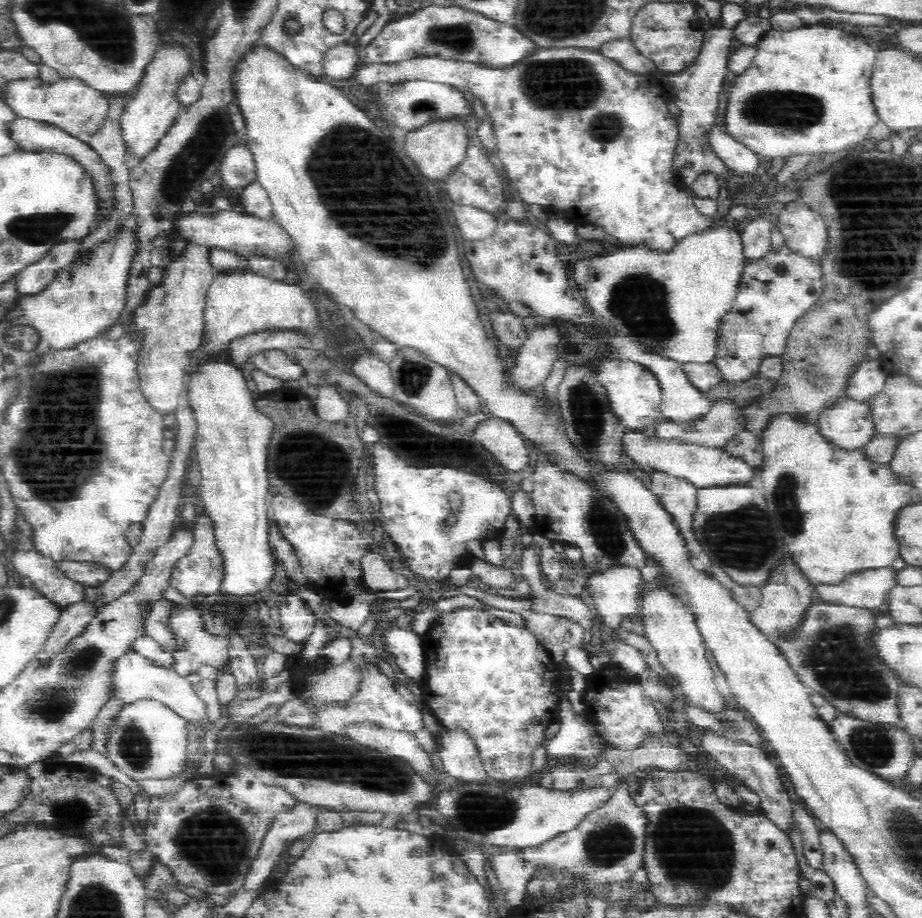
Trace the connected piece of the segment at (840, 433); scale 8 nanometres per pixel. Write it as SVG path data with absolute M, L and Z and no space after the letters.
M840 396L817 420L821 436L836 446L855 449L866 446L877 434L870 401Z

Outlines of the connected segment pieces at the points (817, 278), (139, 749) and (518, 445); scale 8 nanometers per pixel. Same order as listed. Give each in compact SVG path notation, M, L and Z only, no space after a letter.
M785 244L777 250L772 250L760 258L758 262L747 264L744 268L742 280L740 280L740 292L736 298L736 312L725 320L723 340L718 344L722 350L719 358L714 362L724 374L724 380L737 382L746 380L759 372L760 362L768 355L782 355L785 342L797 320L815 306L818 296L821 296L823 288L822 259L807 257L794 252Z
M140 697L138 700L125 703L113 716L111 723L105 726L104 750L108 760L134 781L147 779L166 779L174 776L181 769L181 762L186 758L186 736L188 734L188 721L172 710L166 703Z
M491 416L491 420L474 430L473 436L504 470L518 472L530 468L527 440L512 424Z

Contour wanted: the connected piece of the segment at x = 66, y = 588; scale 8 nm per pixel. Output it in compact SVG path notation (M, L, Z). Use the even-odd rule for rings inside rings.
M16 552L12 563L21 576L27 577L32 586L44 596L55 600L60 606L66 606L82 600L86 594L84 585L75 582L61 572L56 562L37 552Z

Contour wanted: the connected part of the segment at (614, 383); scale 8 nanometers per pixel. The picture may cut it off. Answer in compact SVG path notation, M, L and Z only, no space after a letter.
M607 360L599 369L598 381L606 387L612 411L624 421L626 428L633 430L643 430L646 426L654 423L660 414L662 400L662 389L658 377L642 364L634 360Z

